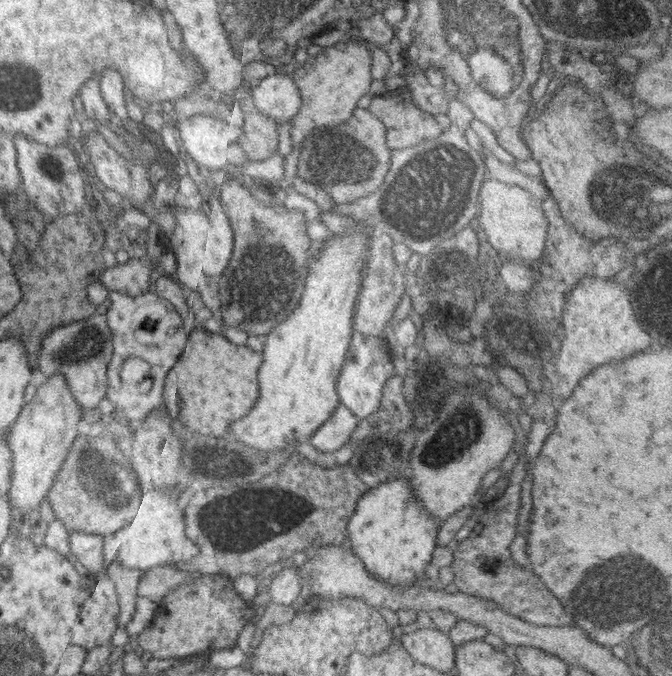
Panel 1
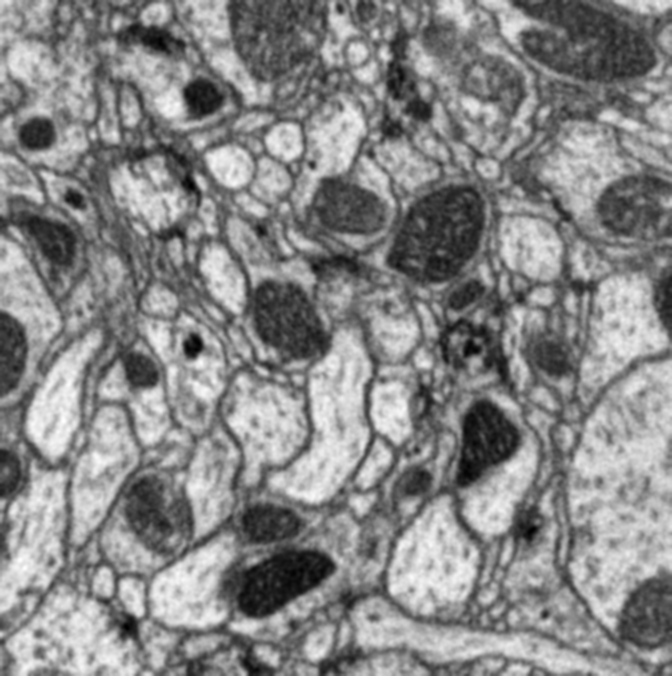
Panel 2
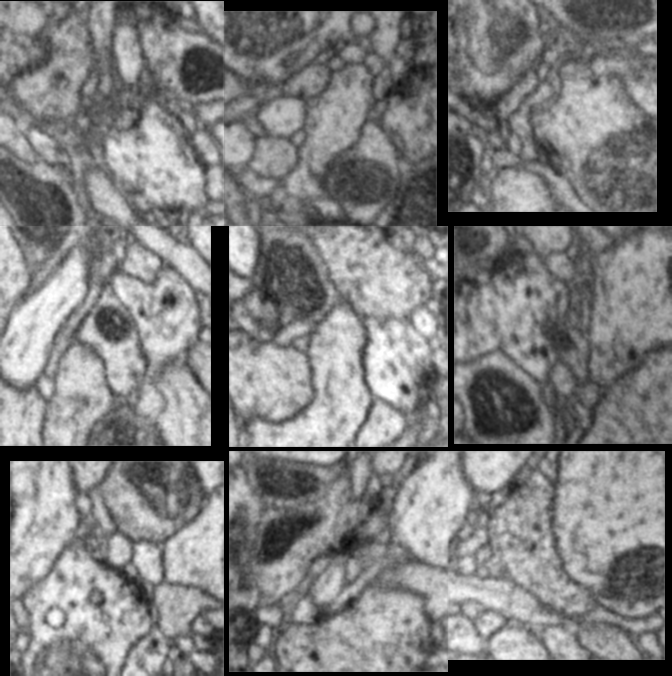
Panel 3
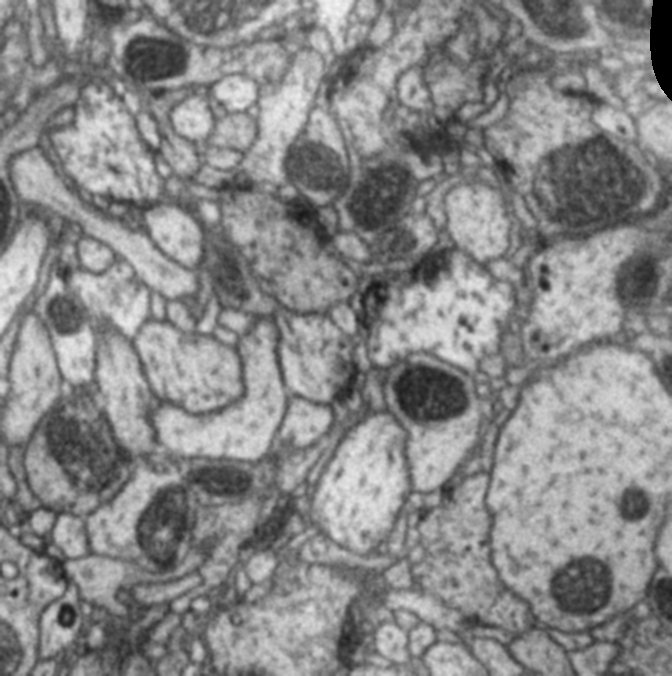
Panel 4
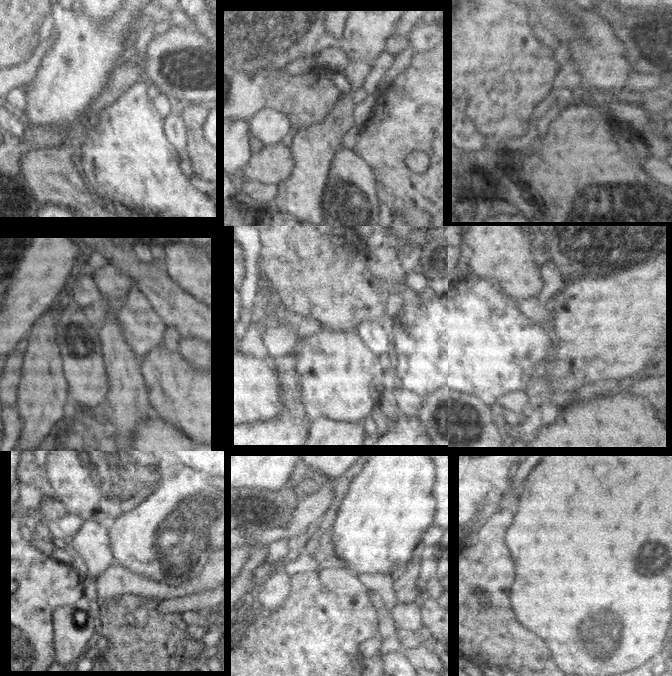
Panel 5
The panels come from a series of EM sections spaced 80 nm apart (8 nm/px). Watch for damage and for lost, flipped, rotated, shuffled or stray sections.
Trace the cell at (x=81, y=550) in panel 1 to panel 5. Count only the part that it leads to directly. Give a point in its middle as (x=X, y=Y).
(x=93, y=543)

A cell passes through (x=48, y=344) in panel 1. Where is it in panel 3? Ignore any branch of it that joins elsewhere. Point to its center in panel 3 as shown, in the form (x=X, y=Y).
(x=108, y=328)

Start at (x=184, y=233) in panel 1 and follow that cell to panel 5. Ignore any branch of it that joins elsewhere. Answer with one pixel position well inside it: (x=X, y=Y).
(x=194, y=271)

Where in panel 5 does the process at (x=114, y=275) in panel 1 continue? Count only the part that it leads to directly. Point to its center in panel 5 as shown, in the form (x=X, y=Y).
(x=113, y=283)

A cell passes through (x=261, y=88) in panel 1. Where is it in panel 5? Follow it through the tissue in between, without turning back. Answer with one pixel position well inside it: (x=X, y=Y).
(x=270, y=126)

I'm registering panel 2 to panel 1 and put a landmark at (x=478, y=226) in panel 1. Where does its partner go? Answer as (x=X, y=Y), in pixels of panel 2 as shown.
(x=493, y=262)

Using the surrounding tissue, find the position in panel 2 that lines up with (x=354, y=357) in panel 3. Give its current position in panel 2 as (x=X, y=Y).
(x=353, y=392)

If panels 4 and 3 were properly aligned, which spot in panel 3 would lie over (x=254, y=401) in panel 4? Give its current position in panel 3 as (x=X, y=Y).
(x=333, y=402)

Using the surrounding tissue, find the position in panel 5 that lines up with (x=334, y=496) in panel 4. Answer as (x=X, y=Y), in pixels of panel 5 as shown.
(x=352, y=530)

